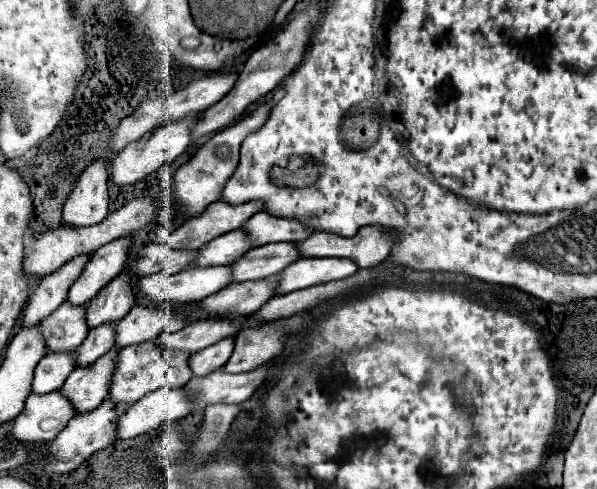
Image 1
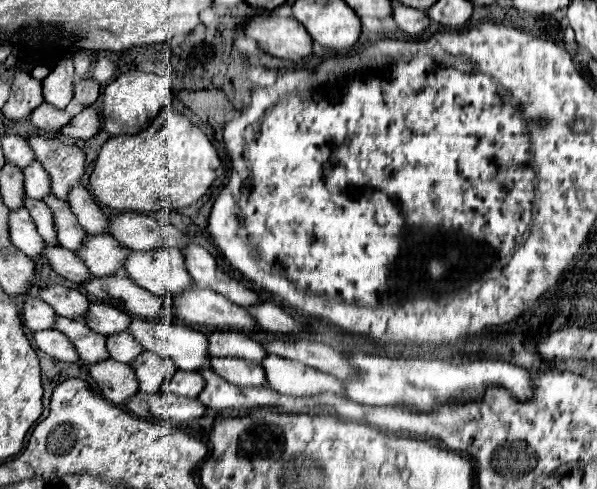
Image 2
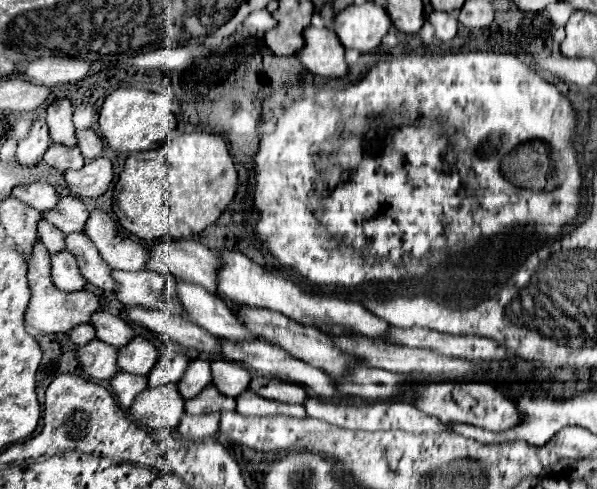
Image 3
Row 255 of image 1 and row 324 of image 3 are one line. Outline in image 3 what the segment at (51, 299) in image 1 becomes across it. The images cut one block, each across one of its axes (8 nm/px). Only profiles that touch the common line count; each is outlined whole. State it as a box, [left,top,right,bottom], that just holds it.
[68,324,96,346]

